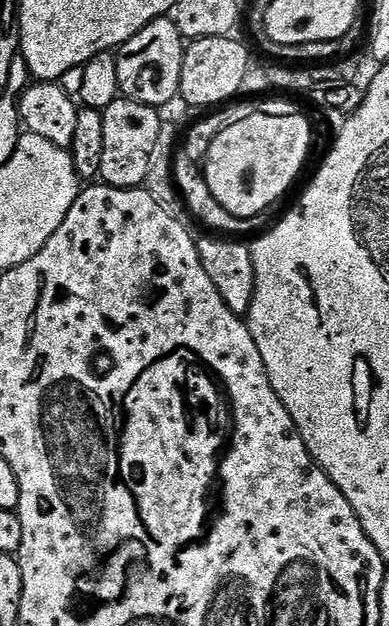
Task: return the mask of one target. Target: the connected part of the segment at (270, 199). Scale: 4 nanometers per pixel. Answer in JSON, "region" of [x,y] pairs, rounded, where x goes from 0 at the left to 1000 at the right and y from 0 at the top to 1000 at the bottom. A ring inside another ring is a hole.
{"region":[[[717,179],[704,184],[643,184],[643,190],[622,190],[622,196],[602,196],[602,203],[581,203],[560,222],[540,235],[519,268],[535,288],[540,305],[550,315],[614,347],[666,347],[686,342],[686,334],[748,299],[761,281],[781,270],[781,256],[792,251],[792,236],[802,232],[802,200],[781,187],[758,187],[740,181],[728,187]]]}

